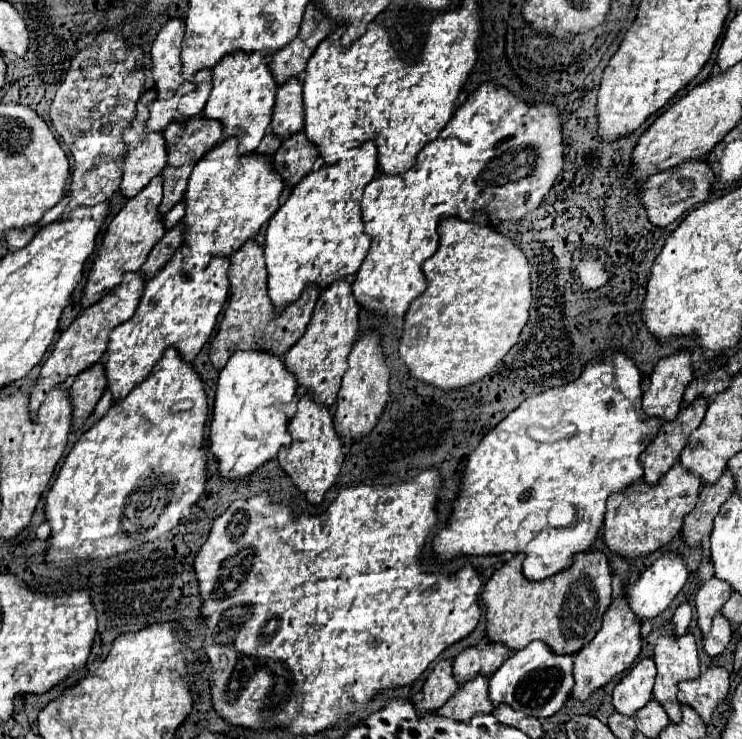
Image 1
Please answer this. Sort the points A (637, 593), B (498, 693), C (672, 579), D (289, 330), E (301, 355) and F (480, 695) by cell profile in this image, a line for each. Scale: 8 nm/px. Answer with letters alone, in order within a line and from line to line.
A C
B
D
E
F

